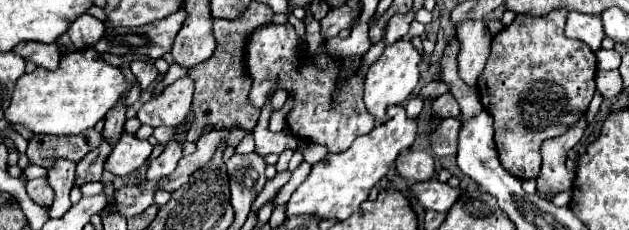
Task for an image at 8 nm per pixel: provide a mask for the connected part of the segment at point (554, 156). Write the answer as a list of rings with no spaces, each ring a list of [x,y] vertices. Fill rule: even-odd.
[[[584,117],[576,127],[570,127],[568,133],[560,135],[558,139],[548,139],[542,143],[542,173],[536,179],[538,191],[542,193],[560,193],[574,185],[574,173],[566,169],[568,151],[580,141],[582,133],[586,129]]]

